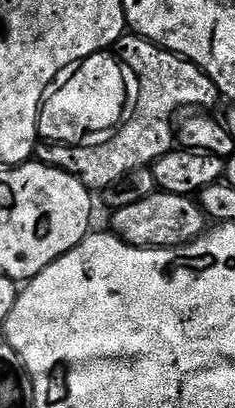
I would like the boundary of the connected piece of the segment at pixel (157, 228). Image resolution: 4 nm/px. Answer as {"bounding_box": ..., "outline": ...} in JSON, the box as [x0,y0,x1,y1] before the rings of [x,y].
{"bounding_box":[112,190,208,247],"outline":[[[160,190],[144,197],[144,201],[136,201],[136,205],[124,205],[124,209],[113,212],[112,218],[113,234],[133,247],[182,247],[208,230],[206,214],[197,198]]]}

